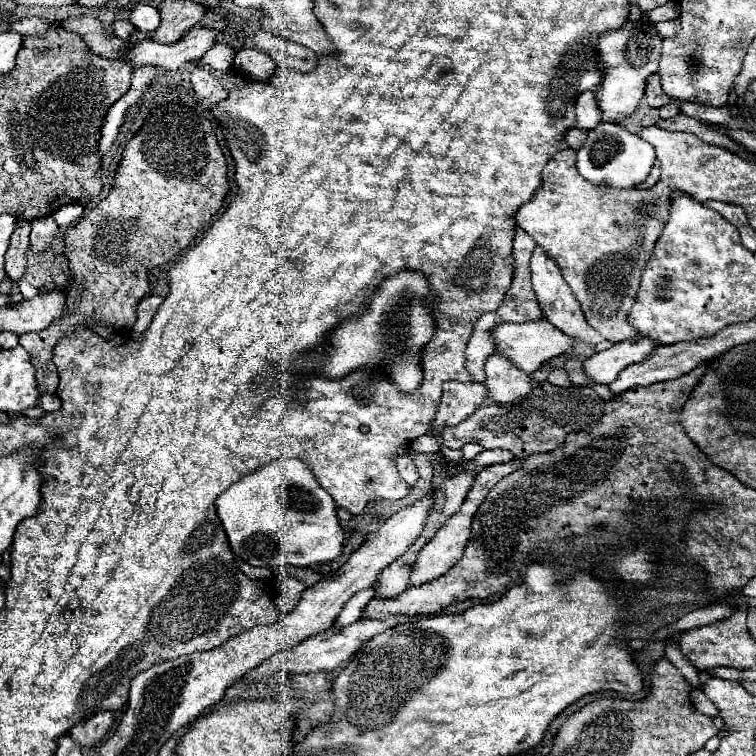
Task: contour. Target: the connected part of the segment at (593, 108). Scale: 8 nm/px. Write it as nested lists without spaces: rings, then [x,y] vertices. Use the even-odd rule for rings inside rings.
[[[587,90],[587,92],[583,92],[577,98],[575,110],[577,110],[577,124],[575,124],[575,128],[579,128],[579,130],[591,130],[591,128],[595,128],[603,120],[593,90]]]

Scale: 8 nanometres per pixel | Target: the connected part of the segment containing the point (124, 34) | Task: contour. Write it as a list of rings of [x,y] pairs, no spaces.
[[[117,20],[117,22],[113,22],[113,36],[125,40],[125,38],[129,38],[133,32],[135,32],[135,26],[133,26],[129,20]]]

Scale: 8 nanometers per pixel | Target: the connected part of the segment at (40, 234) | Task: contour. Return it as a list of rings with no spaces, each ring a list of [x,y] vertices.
[[[53,216],[33,220],[31,222],[31,248],[33,248],[33,252],[41,254],[53,242],[53,238],[57,234],[59,234],[59,226],[53,220]]]

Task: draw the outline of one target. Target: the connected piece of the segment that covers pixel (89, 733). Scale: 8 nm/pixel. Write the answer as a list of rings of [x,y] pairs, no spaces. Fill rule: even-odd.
[[[97,712],[87,720],[81,720],[71,728],[71,736],[79,742],[79,746],[93,748],[95,744],[103,742],[113,726],[113,714],[111,712]]]

